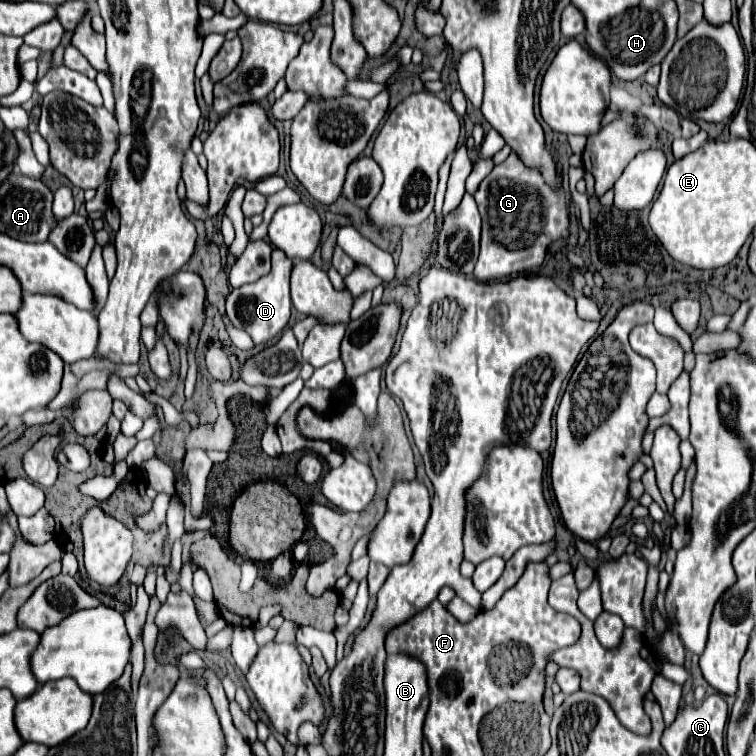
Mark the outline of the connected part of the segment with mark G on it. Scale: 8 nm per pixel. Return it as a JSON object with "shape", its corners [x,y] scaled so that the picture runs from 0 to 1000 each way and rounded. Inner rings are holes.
{"shape":[[[681,202],[636,239],[628,266],[639,287],[636,329],[628,351],[634,372],[663,369],[713,353],[731,319],[753,316],[753,269],[745,245],[729,247],[710,224],[697,224]]]}

